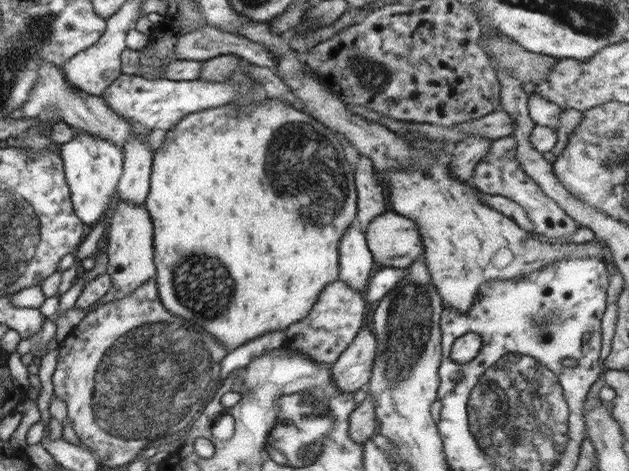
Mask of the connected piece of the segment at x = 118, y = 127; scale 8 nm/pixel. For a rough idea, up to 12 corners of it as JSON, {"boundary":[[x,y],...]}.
{"boundary":[[38,64],[22,106],[54,108],[69,126],[124,144],[136,132],[102,96],[71,86],[62,69]]}

